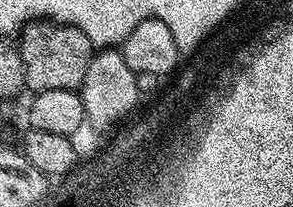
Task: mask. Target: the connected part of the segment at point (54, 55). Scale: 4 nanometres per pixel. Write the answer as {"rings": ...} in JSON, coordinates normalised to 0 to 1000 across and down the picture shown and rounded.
{"rings":[[[106,116],[72,159],[72,184],[61,227],[82,290],[89,411],[106,440],[256,440],[290,401],[321,217],[270,140],[208,116]]]}

